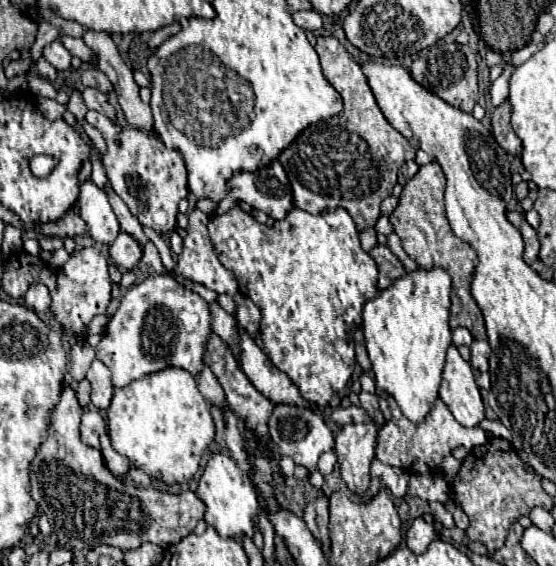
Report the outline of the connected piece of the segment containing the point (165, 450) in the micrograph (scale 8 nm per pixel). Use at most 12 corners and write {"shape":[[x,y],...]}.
{"shape":[[181,368],[117,388],[109,440],[169,486],[215,438]]}

